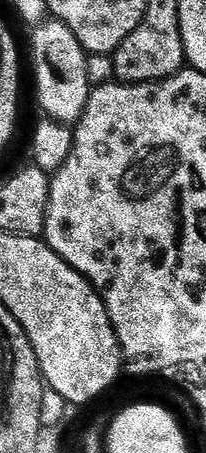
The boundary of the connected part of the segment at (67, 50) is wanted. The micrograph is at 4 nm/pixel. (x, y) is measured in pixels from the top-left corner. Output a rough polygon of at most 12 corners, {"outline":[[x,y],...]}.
{"outline":[[49,18],[31,36],[41,114],[76,123],[91,89],[76,35]]}

